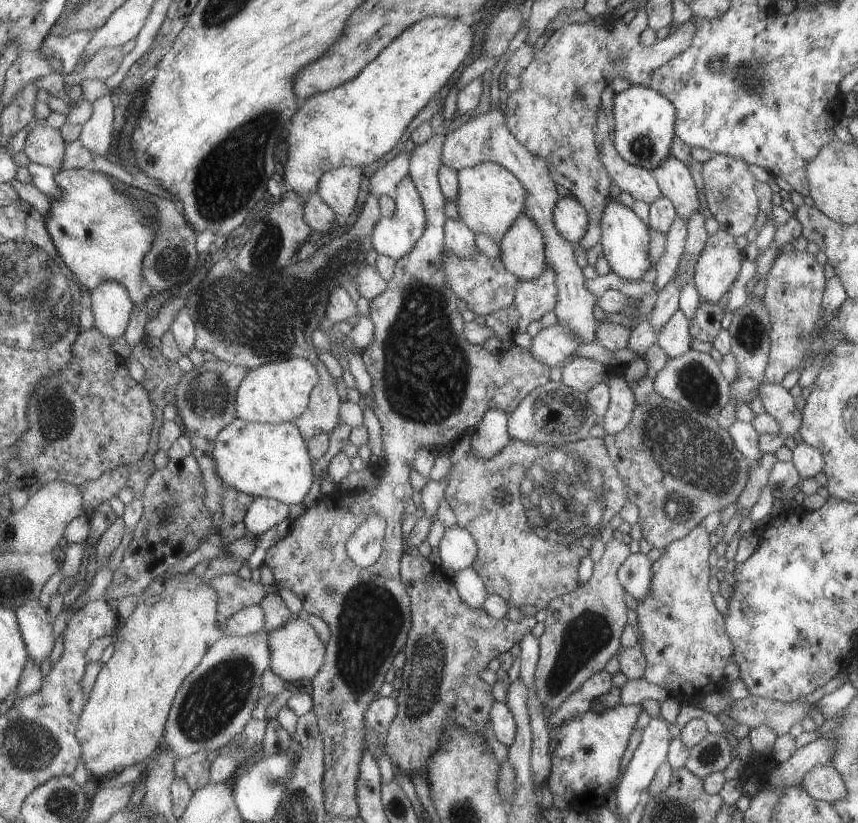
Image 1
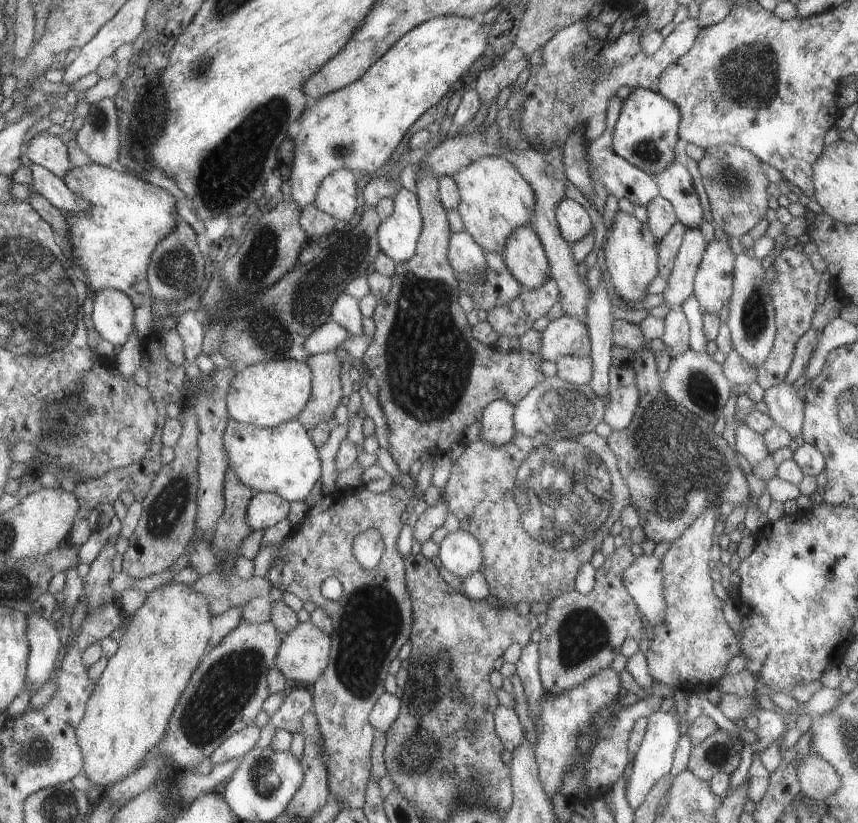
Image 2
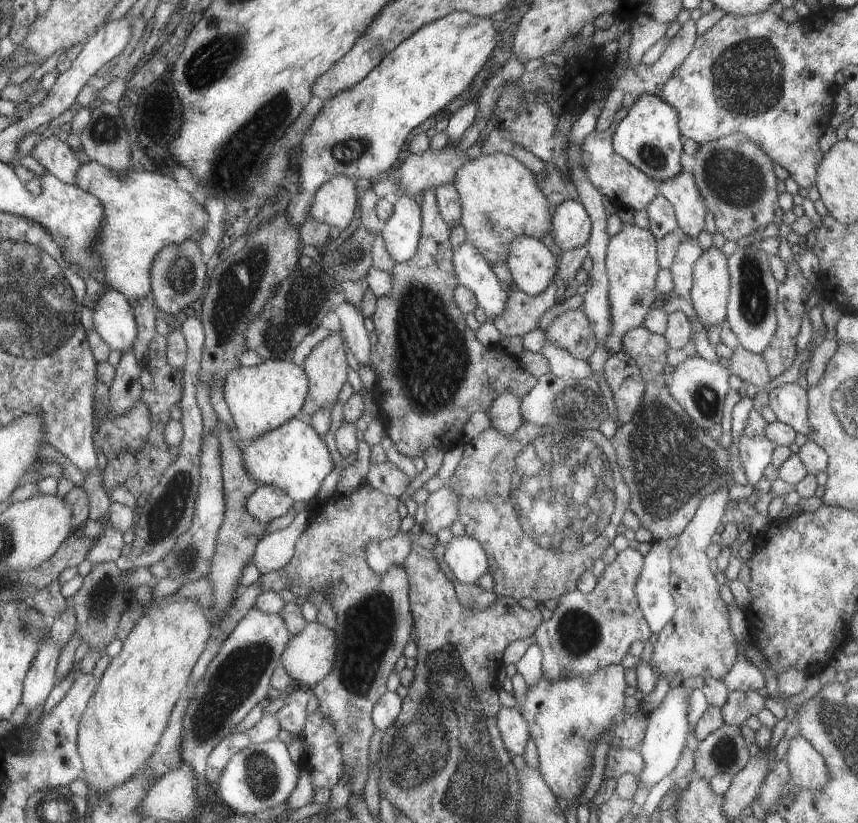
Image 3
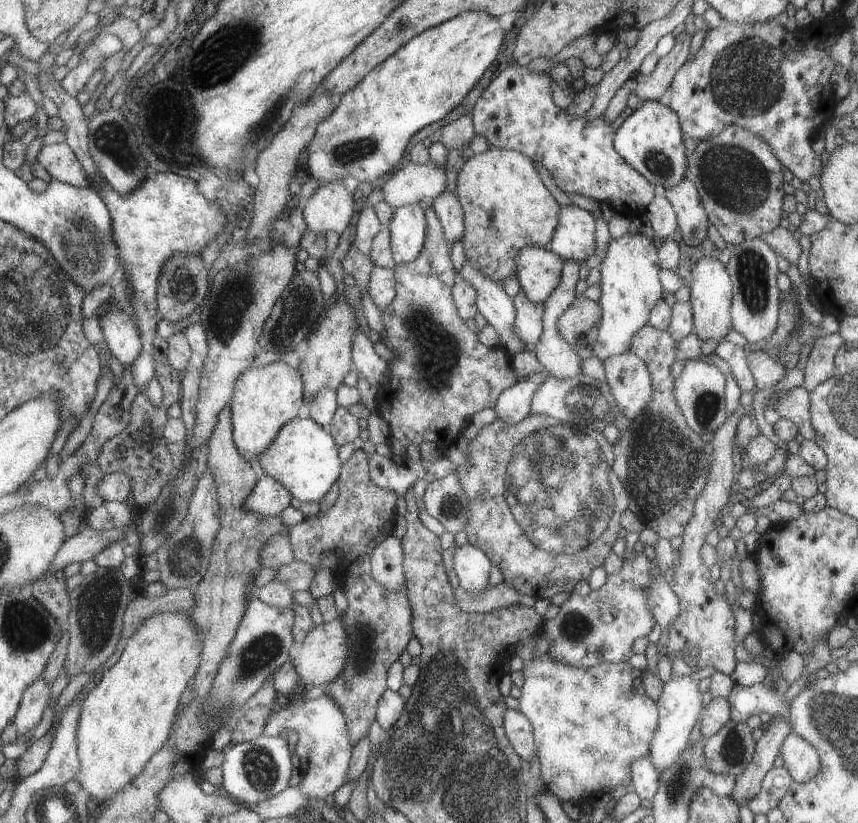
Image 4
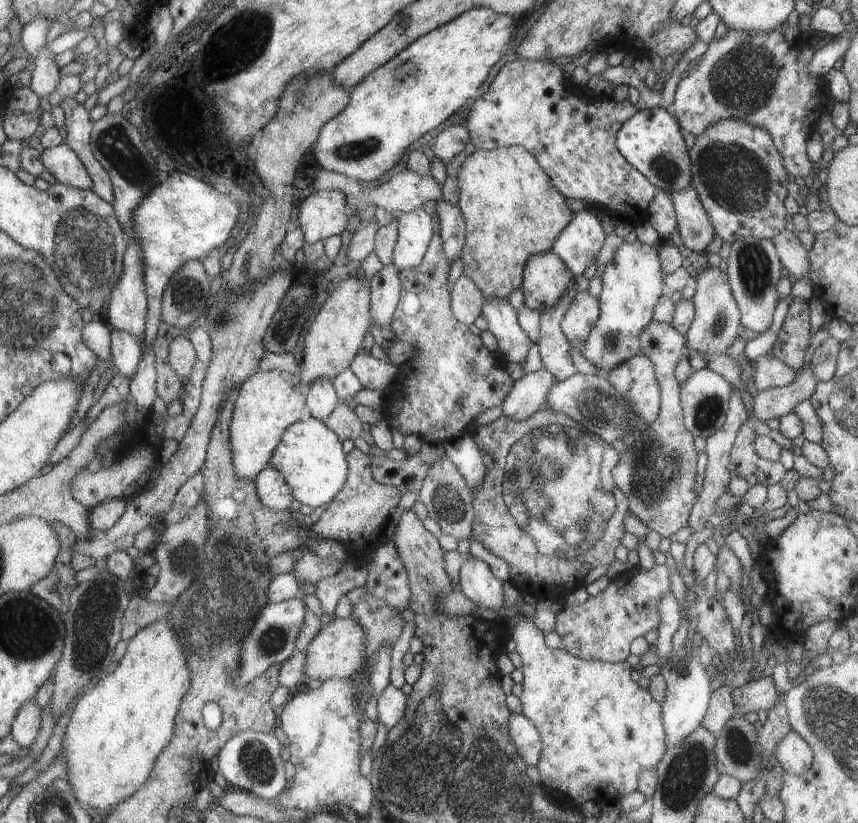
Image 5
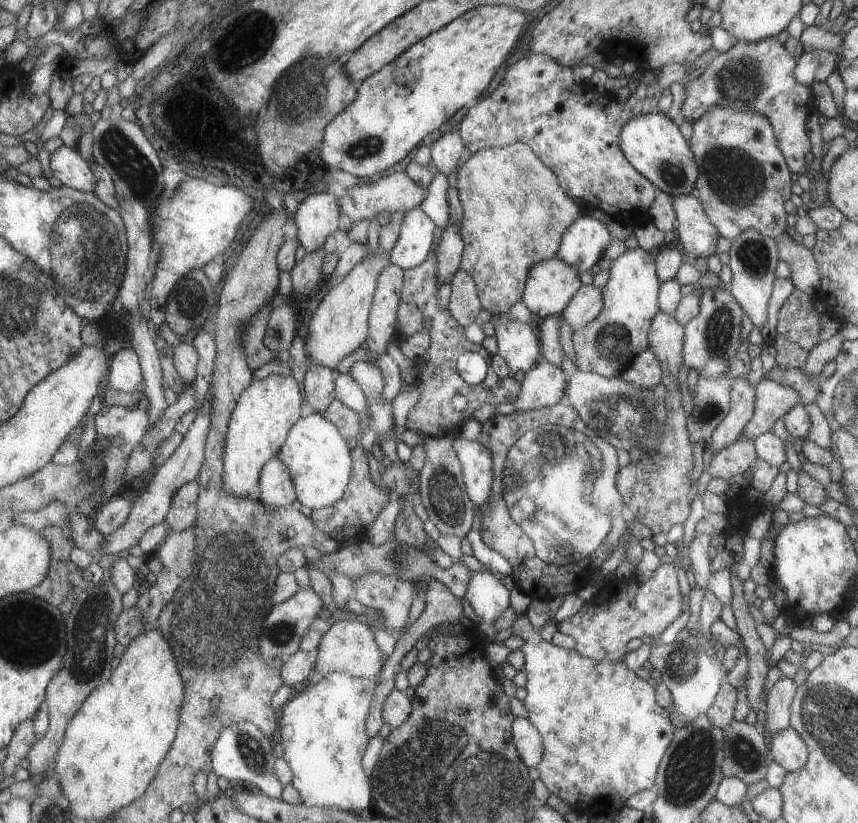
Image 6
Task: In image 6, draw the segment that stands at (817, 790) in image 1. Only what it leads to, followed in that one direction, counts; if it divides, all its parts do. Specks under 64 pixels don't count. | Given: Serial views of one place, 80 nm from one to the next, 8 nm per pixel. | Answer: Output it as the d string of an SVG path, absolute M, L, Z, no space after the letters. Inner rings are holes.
M791 726L772 736L768 744L772 761L779 764L787 773L801 769L808 760L808 747Z

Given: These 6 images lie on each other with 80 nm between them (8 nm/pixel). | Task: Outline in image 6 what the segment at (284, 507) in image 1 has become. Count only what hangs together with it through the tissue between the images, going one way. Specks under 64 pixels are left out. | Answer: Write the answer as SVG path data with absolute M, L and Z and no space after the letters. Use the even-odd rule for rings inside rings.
M278 456L264 466L258 486L258 499L269 507L288 507L298 498L289 467Z

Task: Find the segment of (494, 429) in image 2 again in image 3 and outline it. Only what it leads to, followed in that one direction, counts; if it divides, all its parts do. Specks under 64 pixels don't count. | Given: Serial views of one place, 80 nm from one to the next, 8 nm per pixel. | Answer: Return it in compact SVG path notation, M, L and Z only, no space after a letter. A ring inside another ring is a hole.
M515 392L503 394L488 411L491 425L495 430L501 430L503 434L515 434L523 425L523 414L521 406L523 399L517 396Z

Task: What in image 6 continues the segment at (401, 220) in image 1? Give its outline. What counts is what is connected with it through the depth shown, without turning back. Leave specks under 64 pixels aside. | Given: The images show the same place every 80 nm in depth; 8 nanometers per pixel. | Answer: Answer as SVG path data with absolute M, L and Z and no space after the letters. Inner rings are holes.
M420 206L406 212L397 244L390 252L391 262L399 265L404 271L422 265L434 247L435 238L433 238L433 234L435 234L435 228L437 228L437 223Z

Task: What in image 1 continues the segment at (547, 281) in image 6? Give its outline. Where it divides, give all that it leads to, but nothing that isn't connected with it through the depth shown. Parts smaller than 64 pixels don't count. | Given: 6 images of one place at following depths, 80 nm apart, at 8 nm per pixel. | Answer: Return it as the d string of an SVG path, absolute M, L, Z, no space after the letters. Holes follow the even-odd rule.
M525 213L517 218L500 244L502 262L523 282L541 278L548 265L544 235L537 222Z

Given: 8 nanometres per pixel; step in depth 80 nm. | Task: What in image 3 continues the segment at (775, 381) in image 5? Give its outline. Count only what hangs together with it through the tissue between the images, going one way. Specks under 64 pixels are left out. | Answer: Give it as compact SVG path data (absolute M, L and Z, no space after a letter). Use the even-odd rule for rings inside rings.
M737 347L732 350L728 362L729 366L726 369L728 374L737 376L750 387L750 390L761 389L771 381L762 354L751 354L751 352Z

